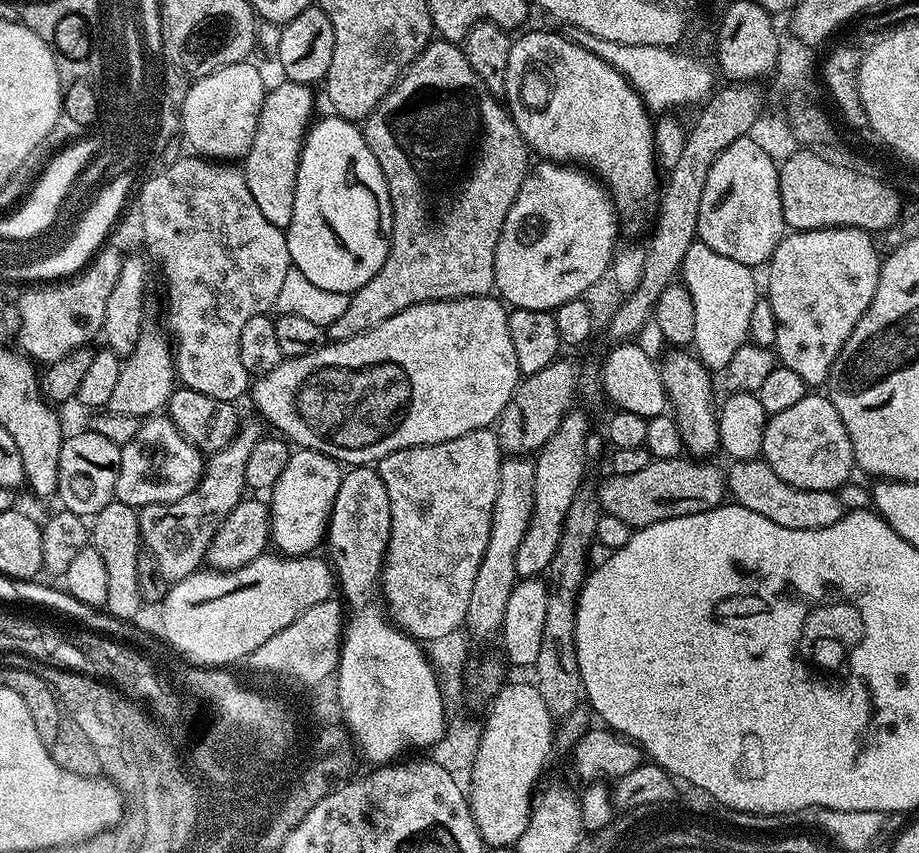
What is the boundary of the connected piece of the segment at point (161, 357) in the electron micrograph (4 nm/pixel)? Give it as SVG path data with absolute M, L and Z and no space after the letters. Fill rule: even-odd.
M145 330L138 338L138 346L134 346L129 356L123 357L118 382L110 397L107 411L147 418L167 409L168 399L177 383L176 366L169 337L163 331L160 332Z

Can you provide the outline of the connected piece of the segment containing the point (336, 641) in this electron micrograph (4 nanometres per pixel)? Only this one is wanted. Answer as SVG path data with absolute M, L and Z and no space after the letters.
M329 598L318 602L318 606L310 606L310 610L298 614L298 618L294 618L286 630L278 630L274 638L262 642L258 650L246 657L246 664L268 676L296 676L298 683L305 684L305 689L312 689L316 682L335 672L338 666L345 619L346 608L339 599Z

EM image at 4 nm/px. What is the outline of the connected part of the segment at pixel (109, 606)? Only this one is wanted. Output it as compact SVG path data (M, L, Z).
M115 498L102 506L90 520L90 547L98 550L106 566L106 612L123 622L135 621L142 607L141 577L138 574L138 556L142 551L139 511Z

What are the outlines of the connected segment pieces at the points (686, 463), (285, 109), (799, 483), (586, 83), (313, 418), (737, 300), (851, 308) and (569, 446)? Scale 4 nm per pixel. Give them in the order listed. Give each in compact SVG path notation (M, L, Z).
M704 458L652 460L646 470L621 476L609 475L599 485L600 506L607 515L622 518L632 529L645 528L654 522L709 512L726 500L726 472Z
M287 82L277 89L266 92L258 114L257 133L248 155L242 160L242 169L246 185L254 197L258 210L274 226L287 229L294 218L294 194L296 193L296 175L300 151L304 138L313 123L312 107L316 100L312 97L313 89L307 84Z
M824 394L806 395L782 414L768 417L762 458L782 482L802 490L836 492L854 473L850 434L846 434L842 417Z
M559 31L527 32L520 34L525 36L517 35L513 39L510 62L504 75L506 107L514 126L518 126L518 134L522 134L529 149L545 161L583 166L595 173L606 185L621 221L646 219L658 200L653 113L649 112L628 79L590 50L570 42Z
M492 294L457 300L431 300L415 304L394 314L394 318L386 318L386 322L374 326L369 332L363 332L349 340L326 342L318 350L314 350L314 354L289 356L281 360L280 364L274 366L274 370L270 370L265 376L255 377L250 388L250 397L252 396L253 402L256 403L257 410L265 416L263 419L269 425L272 423L277 428L273 429L283 439L291 442L297 449L309 448L326 454L340 461L344 466L372 466L389 456L391 452L397 452L403 448L450 442L454 438L462 438L462 434L470 434L479 428L495 425L500 419L502 410L506 410L506 402L510 402L514 390L521 382L518 358L514 354L514 342L510 339L508 313L509 309Z
M694 242L690 250L686 250L686 258L682 265L682 282L690 290L690 298L694 298L694 345L695 355L701 364L709 370L722 370L734 358L736 351L749 343L750 314L754 310L754 302L758 298L756 280L752 277L753 269L742 262L734 262L734 258L725 258L722 254L710 250L710 246Z
M819 228L818 230L806 230L805 232L792 230L780 239L772 255L772 259L766 265L766 271L768 271L768 292L766 292L766 299L770 302L770 306L774 310L774 318L776 319L774 351L779 363L783 367L794 370L794 374L799 374L810 386L816 386L816 384L820 384L820 386L827 385L832 363L838 358L838 354L842 350L846 338L850 338L854 326L858 326L862 314L866 314L866 310L878 290L882 256L881 253L876 253L876 244L872 240L875 240L873 233L864 232L861 228Z
M573 410L565 416L564 421L554 430L554 434L540 449L535 457L536 469L534 470L534 506L532 507L532 522L529 524L526 534L522 538L522 546L518 546L516 555L516 574L520 578L536 578L541 574L547 573L552 567L552 559L558 550L560 535L563 533L564 519L567 511L570 510L570 504L574 501L574 496L578 493L580 483L586 477L584 464L586 457L584 454L584 443L590 431L589 417L583 411Z

